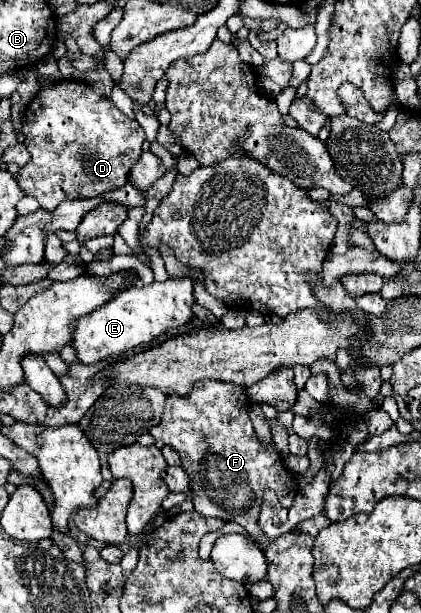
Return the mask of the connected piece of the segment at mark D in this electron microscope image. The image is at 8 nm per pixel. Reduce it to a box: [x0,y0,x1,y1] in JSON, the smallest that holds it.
[16,80,146,210]

